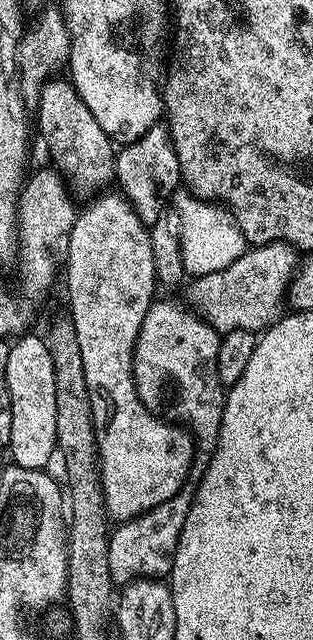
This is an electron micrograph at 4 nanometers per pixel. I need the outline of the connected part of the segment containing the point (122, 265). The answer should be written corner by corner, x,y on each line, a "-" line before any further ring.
102,193
97,197
91,198
89,202
85,204
86,208
81,208
78,211
78,216
76,217
76,221
72,225
72,237
68,241
68,258
66,259
66,266
64,268
64,279
66,275
66,287
70,290
70,311
68,311
68,318
74,322
74,328
76,329
76,341
80,341
80,357
84,357
84,381
88,381
88,401
92,401
92,417
94,418
94,427
98,431
98,462
102,468
102,488
104,489
104,501
106,502
106,514
109,516
111,520
114,521
125,521
128,519
134,519
137,515
142,515
146,511
151,511
153,507
156,505
160,505
164,501
168,501
168,497
172,497
181,487
184,485
184,481
186,480
186,474
188,473
188,469
192,465
192,461
194,460
194,441
189,431
186,430
185,427
177,424
169,422
159,416
154,415
150,412
149,409
146,408
145,405
140,401
140,397
138,396
138,390
136,389
136,385
134,384
134,342
136,341
136,337
140,333
140,325
144,321
144,313
150,307
151,303
155,302
156,295
154,295
154,287
156,288
156,280
154,278
154,266
152,265
152,245
150,244
150,232
148,230
147,224
142,223
135,211
132,209
132,205
125,197
121,194
113,193
114,195
106,195
110,193

